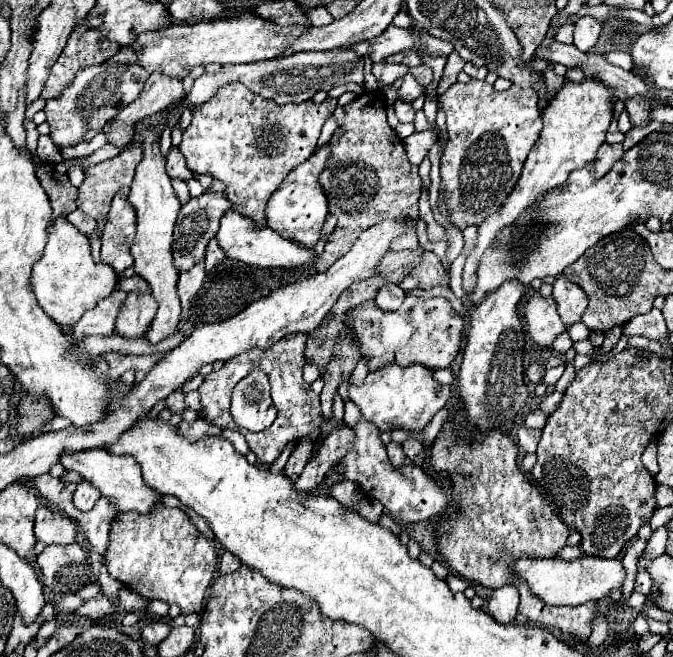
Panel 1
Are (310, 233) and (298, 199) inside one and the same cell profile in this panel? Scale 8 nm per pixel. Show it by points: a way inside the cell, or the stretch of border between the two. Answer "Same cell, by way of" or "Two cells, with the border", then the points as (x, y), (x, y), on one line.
Same cell, by way of (316, 229), (311, 204)

